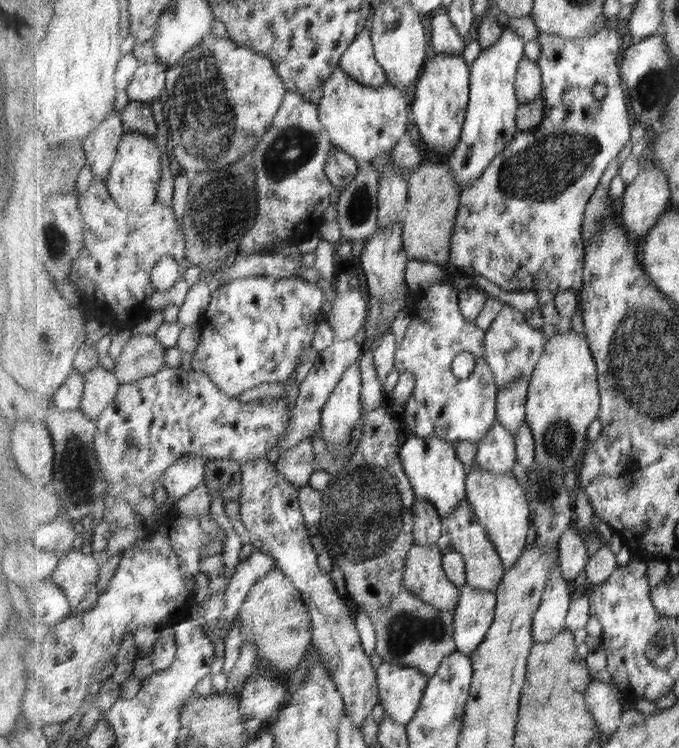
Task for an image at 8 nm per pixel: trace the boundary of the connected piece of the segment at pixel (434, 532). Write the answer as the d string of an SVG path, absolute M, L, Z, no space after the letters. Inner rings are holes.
M417 498L413 507L414 521L414 544L429 546L435 544L441 538L444 521L437 507L424 498Z

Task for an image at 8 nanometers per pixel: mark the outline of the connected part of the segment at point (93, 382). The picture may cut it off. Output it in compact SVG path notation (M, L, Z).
M99 366L83 374L86 381L81 409L91 420L98 421L103 411L115 400L121 384L113 370Z

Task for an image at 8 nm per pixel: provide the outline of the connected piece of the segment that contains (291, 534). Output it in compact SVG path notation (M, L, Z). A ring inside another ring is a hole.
M267 458L250 460L242 465L240 517L247 527L253 548L276 558L277 568L287 574L301 591L312 617L314 650L323 658L323 664L331 672L344 697L347 715L353 720L353 725L361 729L377 702L380 702L377 670L371 664L370 655L361 646L360 632L344 597L337 594L337 585L319 566L298 492L299 489L278 471L275 461Z

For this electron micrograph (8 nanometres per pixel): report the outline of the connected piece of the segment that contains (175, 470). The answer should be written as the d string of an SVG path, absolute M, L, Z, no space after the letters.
M185 457L166 470L161 478L168 496L178 501L201 486L205 482L208 461L205 457Z

